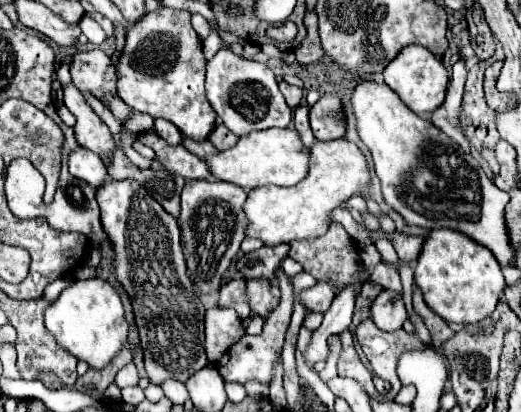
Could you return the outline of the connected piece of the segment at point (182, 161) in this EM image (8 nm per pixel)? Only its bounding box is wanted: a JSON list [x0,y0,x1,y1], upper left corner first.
[146,136,210,180]

